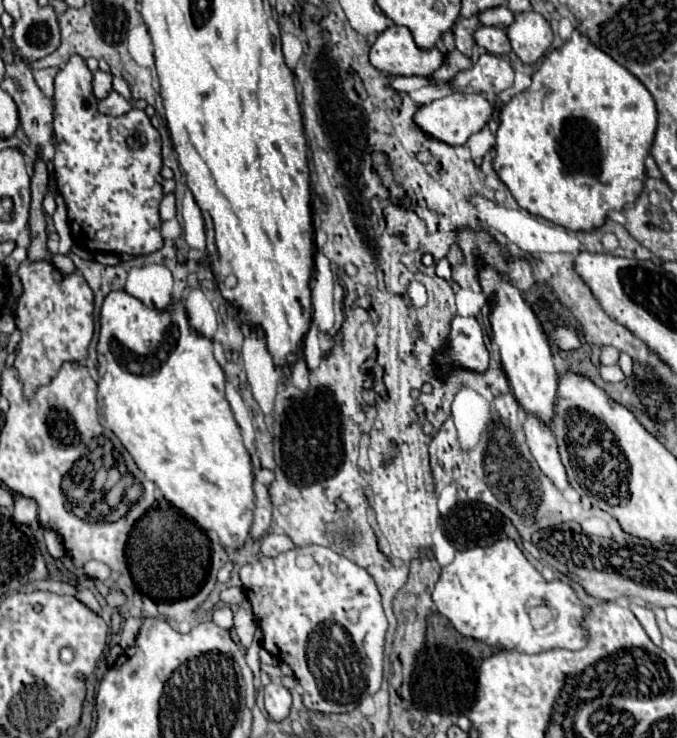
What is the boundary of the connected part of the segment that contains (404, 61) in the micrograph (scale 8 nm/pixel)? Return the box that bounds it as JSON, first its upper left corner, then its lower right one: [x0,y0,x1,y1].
[370,24,446,76]

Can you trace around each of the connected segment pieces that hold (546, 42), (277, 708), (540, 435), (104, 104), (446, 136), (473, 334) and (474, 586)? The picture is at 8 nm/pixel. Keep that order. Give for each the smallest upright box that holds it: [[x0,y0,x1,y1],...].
[[508,10,554,64],[264,682,292,722],[524,412,568,490],[98,92,132,116],[416,92,494,146],[436,316,490,378],[432,540,588,654]]

